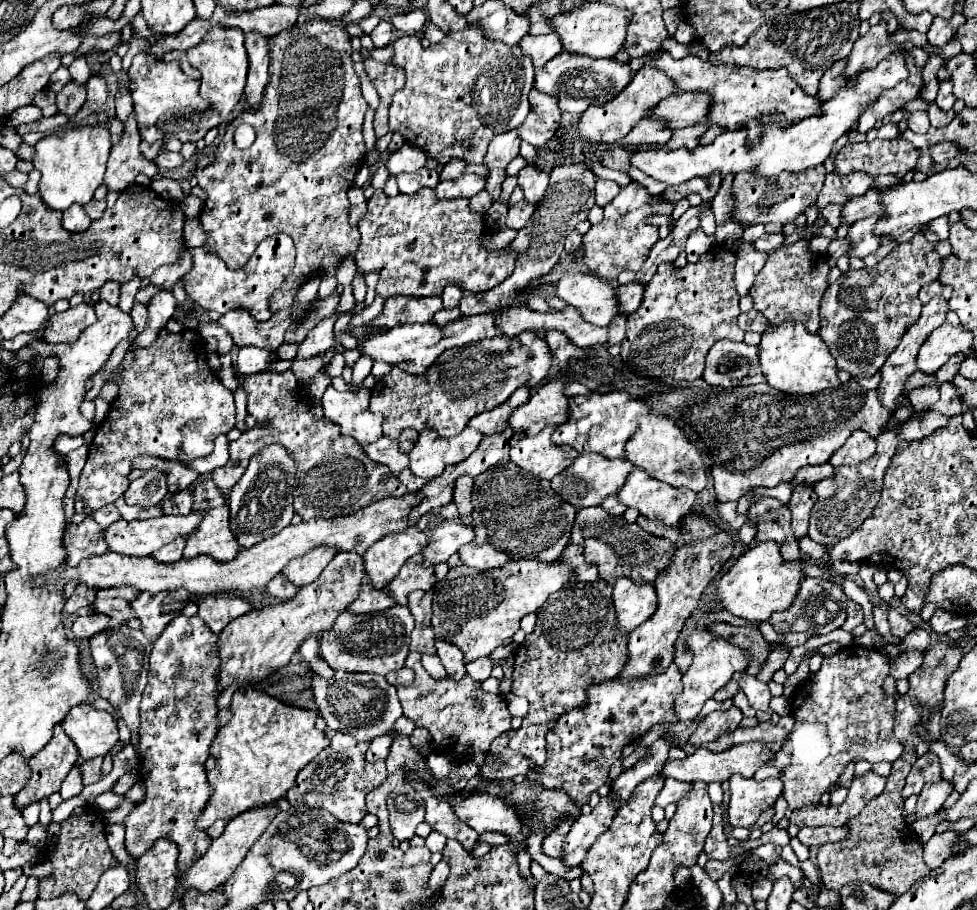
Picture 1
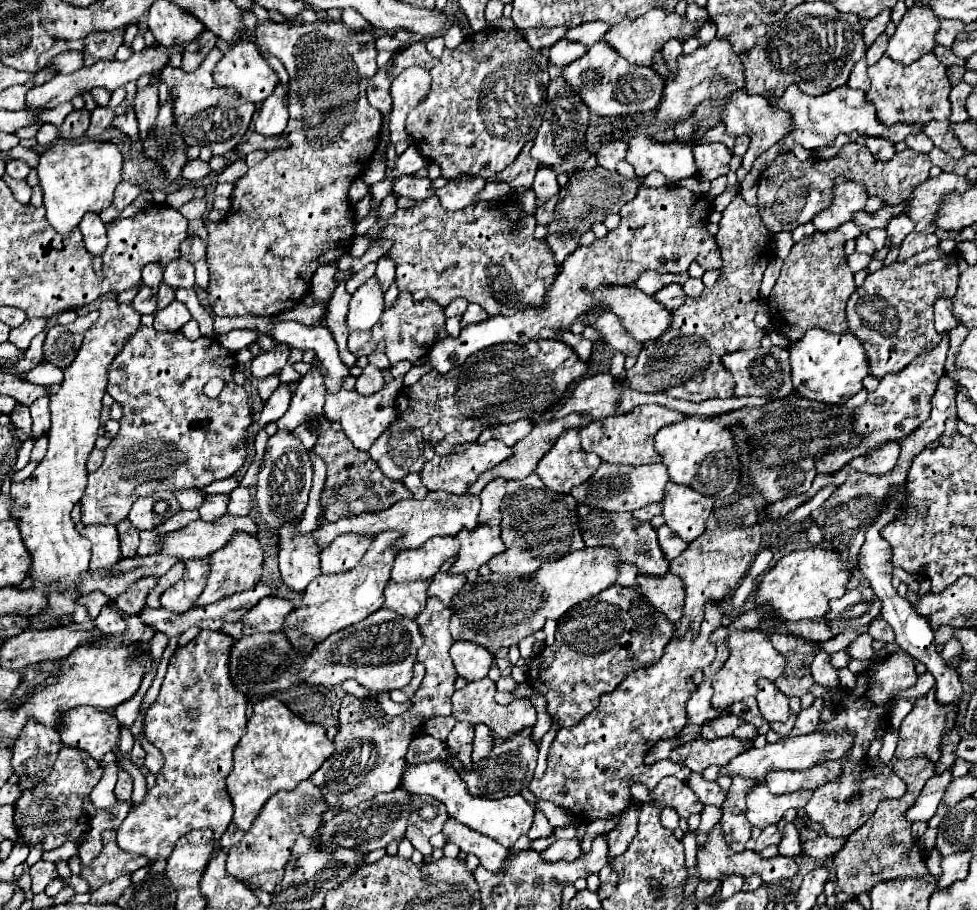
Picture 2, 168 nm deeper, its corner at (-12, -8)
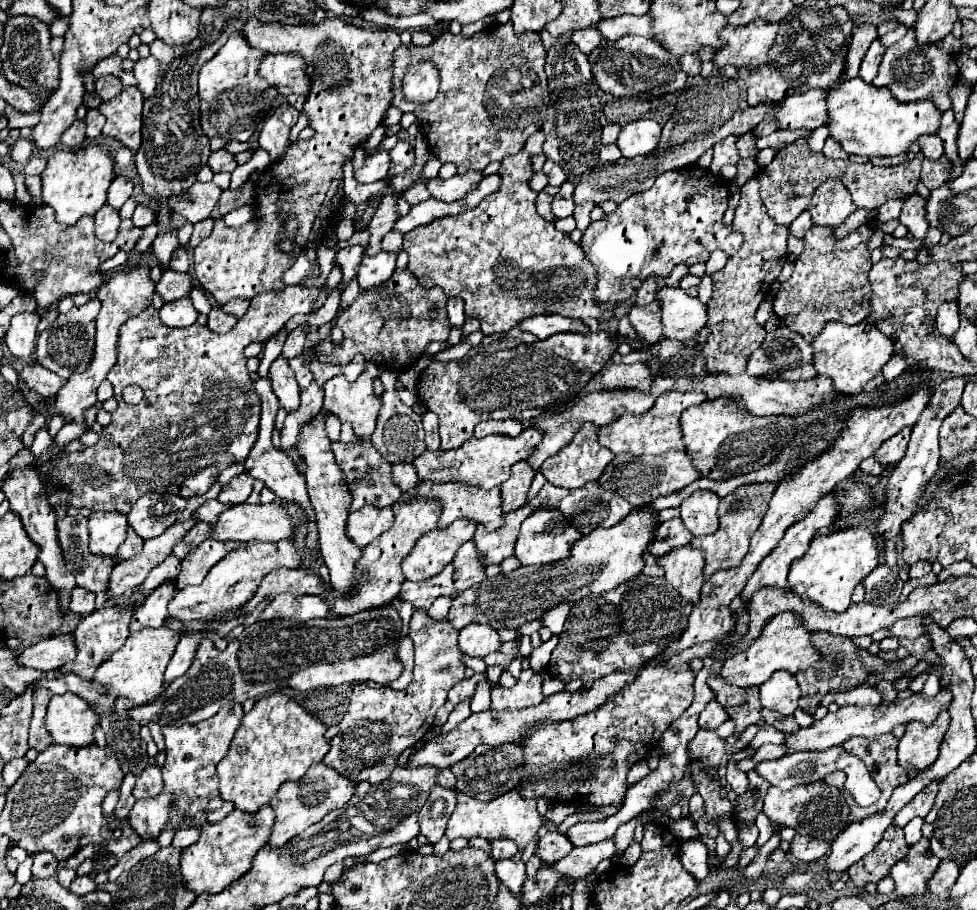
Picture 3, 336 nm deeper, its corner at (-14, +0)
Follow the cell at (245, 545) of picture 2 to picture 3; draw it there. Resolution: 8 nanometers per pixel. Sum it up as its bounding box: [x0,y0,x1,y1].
[168,540,302,622]

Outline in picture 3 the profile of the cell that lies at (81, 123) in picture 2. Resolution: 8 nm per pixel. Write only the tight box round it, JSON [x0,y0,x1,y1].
[62,120,86,148]

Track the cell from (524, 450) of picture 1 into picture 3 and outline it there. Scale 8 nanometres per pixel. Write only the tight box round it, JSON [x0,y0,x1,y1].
[540,424,614,488]

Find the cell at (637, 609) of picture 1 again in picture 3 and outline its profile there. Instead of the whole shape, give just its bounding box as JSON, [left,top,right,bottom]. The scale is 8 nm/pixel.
[658,544,704,606]

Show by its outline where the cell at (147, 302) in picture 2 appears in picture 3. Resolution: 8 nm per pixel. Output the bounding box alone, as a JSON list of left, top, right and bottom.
[156,268,194,302]

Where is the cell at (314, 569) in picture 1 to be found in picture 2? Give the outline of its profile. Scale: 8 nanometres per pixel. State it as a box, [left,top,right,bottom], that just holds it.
[320,534,372,574]

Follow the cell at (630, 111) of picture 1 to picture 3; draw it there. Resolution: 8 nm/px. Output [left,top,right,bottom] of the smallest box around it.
[714,18,778,68]

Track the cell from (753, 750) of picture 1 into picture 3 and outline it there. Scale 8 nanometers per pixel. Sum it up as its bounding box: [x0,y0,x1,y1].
[786,688,952,752]

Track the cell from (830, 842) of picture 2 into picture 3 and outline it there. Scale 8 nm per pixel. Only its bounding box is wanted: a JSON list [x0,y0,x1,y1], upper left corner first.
[790,834,830,862]

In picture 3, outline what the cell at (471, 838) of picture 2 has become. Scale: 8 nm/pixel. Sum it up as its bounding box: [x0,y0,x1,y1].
[496,856,526,894]

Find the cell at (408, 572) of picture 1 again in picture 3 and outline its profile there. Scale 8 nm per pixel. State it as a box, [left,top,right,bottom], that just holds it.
[452,542,486,594]

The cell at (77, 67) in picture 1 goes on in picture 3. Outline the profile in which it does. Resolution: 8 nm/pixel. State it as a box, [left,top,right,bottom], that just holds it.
[96,76,122,100]

